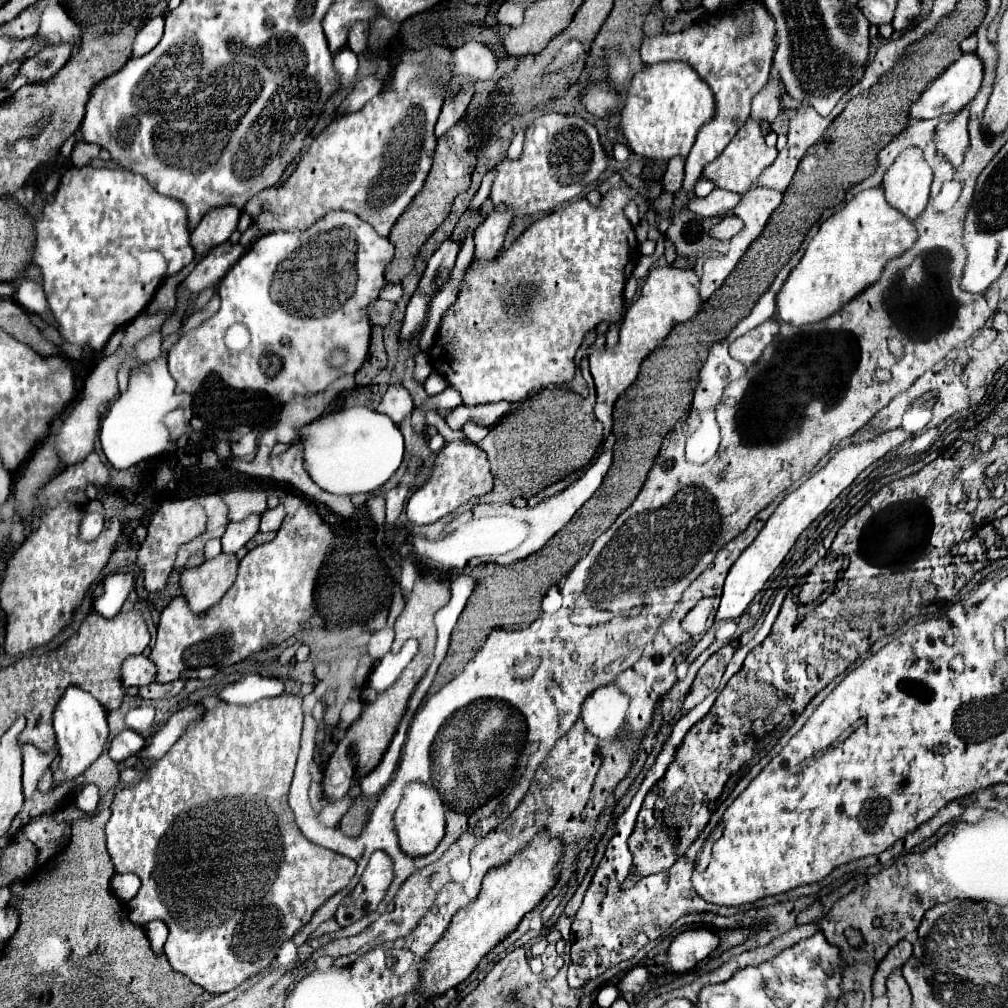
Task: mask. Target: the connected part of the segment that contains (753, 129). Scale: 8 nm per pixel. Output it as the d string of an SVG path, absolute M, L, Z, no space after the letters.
M750 116L750 120L746 120L738 128L736 136L730 140L730 144L724 148L724 152L716 160L712 160L710 164L704 166L702 176L712 180L716 188L724 188L724 190L742 194L742 192L756 188L756 180L760 178L764 168L768 168L776 160L776 156L778 156L778 150L766 146L760 124L756 124L756 120L752 120L752 116Z

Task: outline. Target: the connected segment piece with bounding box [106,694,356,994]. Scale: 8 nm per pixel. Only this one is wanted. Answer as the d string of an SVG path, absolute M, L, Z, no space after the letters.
M280 694L274 698L262 698L250 706L220 702L212 710L206 710L202 714L202 718L188 724L184 734L176 740L176 744L160 760L156 760L148 768L148 772L144 774L144 778L138 784L126 786L120 792L116 792L114 802L110 806L112 816L106 824L106 846L108 846L110 858L114 862L114 868L116 868L116 872L136 874L142 882L136 898L132 898L128 902L132 924L150 922L150 920L166 922L170 934L164 944L164 954L166 954L170 966L176 972L188 976L194 984L202 986L210 994L222 994L222 992L234 990L250 976L268 968L272 964L272 960L276 958L280 944L286 942L288 938L292 938L312 918L312 914L318 906L322 906L330 896L334 896L336 892L346 888L350 878L356 872L354 860L310 842L296 826L294 814L288 806L288 788L292 782L292 774L294 774L298 750L300 750L302 718L304 718L302 696L294 696L294 694Z

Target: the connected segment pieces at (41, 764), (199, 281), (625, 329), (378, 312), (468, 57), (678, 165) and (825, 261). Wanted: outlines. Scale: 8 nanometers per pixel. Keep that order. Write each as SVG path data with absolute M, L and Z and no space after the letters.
M24 744L22 754L24 754L24 778L22 778L24 780L24 796L30 798L36 792L38 778L50 766L50 762L56 758L56 750L40 752L34 744Z
M222 242L216 248L208 252L208 256L196 264L196 268L190 272L190 276L182 282L192 294L202 292L208 286L216 286L220 278L228 272L230 266L234 266L240 256L246 252L242 244Z
M656 266L648 272L646 282L640 290L640 298L628 306L624 314L624 324L620 328L620 340L614 348L590 350L590 372L596 382L596 406L594 414L604 424L604 436L612 430L612 406L616 398L636 380L640 362L668 336L668 332L680 324L690 320L700 308L698 296L700 278L694 270L680 270L674 266Z
M374 300L372 304L368 304L366 308L366 316L370 320L370 324L378 324L378 326L386 326L390 322L394 310L394 302L386 302L386 300Z
M466 42L462 48L454 50L454 68L452 68L452 82L450 90L454 88L454 76L458 84L464 82L476 82L476 80L488 80L496 72L496 62L498 58L494 52L482 44L482 42Z
M674 156L668 162L668 170L664 174L662 186L666 192L678 192L682 186L682 178L684 178L684 158L682 156Z
M880 186L858 192L842 210L822 222L802 260L790 272L776 296L778 318L794 326L804 326L836 314L864 288L874 284L882 276L886 264L902 256L914 242L914 222L886 202Z

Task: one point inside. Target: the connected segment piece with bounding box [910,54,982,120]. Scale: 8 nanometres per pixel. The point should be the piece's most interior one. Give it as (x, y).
(957, 85)

